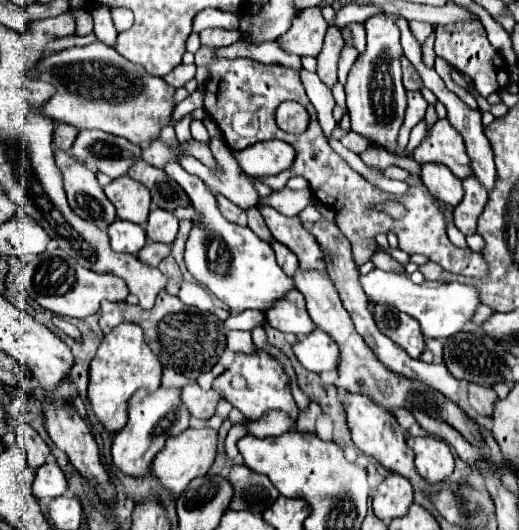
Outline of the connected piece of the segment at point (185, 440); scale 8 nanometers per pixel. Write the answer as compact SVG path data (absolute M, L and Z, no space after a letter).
M189 427L183 433L169 437L163 451L157 453L151 469L161 487L173 491L175 495L181 495L185 491L185 487L189 485L189 481L193 481L195 477L201 477L209 471L209 467L215 461L215 455L217 455L217 431L209 429L209 427Z

